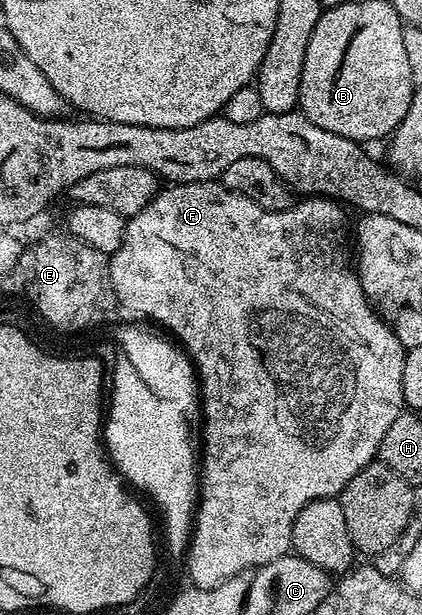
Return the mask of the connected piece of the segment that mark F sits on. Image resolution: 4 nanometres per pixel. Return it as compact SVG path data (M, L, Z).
M216 180L210 182L182 182L172 184L167 188L161 189L156 197L153 198L152 202L146 204L146 208L142 208L142 212L138 212L134 217L127 219L122 244L107 259L109 278L112 281L113 292L119 305L124 310L128 309L130 313L137 314L140 317L137 319L147 320L149 323L155 324L157 327L167 331L179 345L183 346L189 358L192 360L192 365L196 367L202 395L204 450L202 446L202 469L199 471L199 505L195 510L194 529L187 549L192 553L192 573L190 574L195 577L197 585L202 590L214 588L218 584L222 584L239 574L252 572L257 567L270 564L271 561L278 560L279 557L289 553L292 550L292 529L294 528L294 520L298 516L298 512L306 504L310 504L319 498L335 498L339 496L346 488L346 484L350 484L350 480L354 480L354 476L358 476L358 472L362 472L362 468L366 468L379 455L382 436L386 436L386 431L390 428L390 424L394 424L394 420L398 420L398 416L405 409L404 397L402 396L402 368L404 367L406 347L400 343L398 336L394 336L394 332L390 327L380 319L379 314L372 309L372 305L366 300L366 296L362 292L360 275L354 269L353 259L350 257L350 254L348 258L347 252L344 251L343 209L345 210L345 207L339 201L331 198L308 196L303 200L297 201L293 206L285 210L267 210L258 204L254 204L254 200L250 200L238 192L230 192Z

